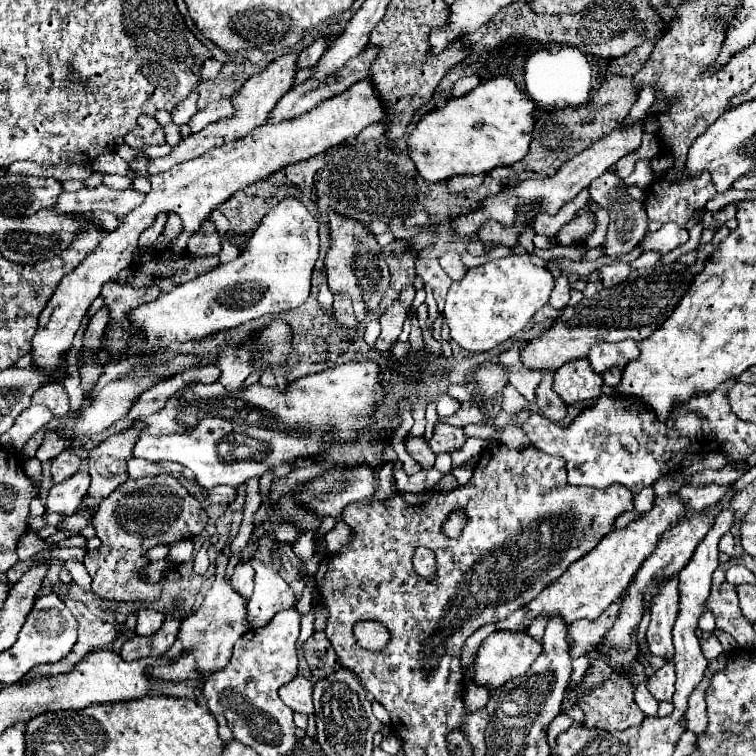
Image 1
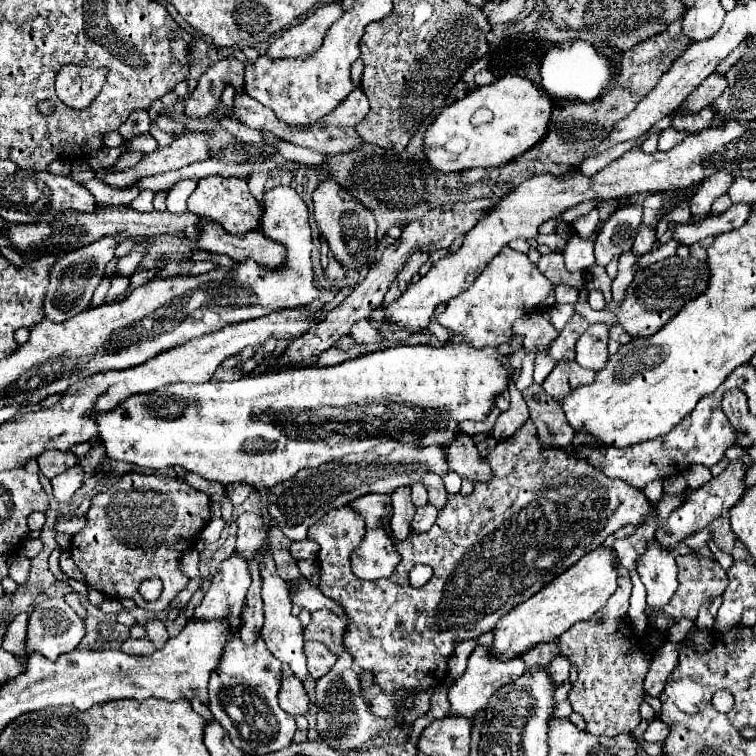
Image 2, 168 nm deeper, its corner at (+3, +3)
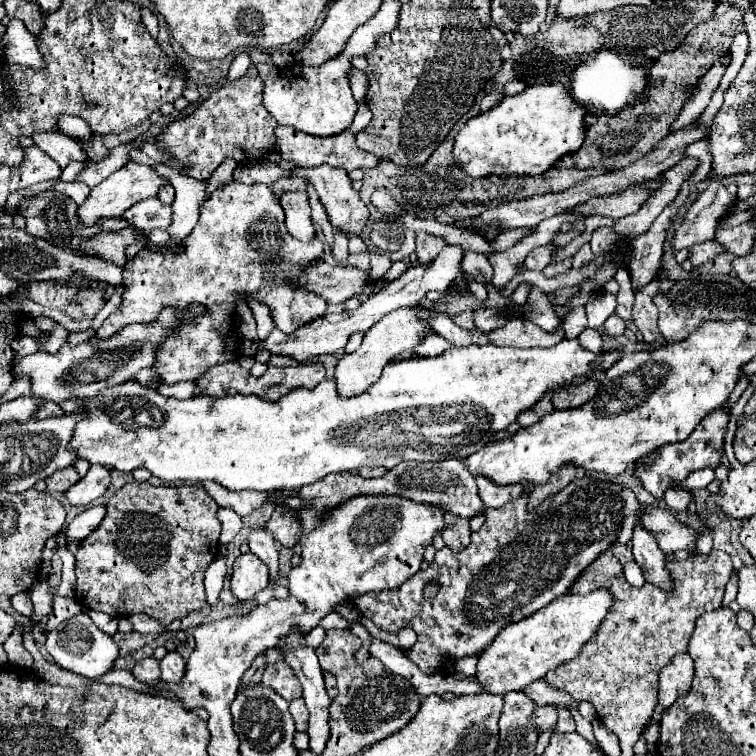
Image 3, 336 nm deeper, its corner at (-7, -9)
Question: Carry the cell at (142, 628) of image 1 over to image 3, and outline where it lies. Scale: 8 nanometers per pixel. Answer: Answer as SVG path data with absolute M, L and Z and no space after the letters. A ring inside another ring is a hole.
M168 652L160 660L160 668L162 668L162 680L178 682L184 674L184 658L180 656L180 652Z

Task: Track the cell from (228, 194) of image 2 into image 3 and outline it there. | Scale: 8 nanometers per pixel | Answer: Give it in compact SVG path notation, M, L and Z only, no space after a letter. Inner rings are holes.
M228 182L220 188L216 188L208 200L204 200L200 208L200 220L194 226L194 230L186 236L184 240L184 252L166 256L160 252L152 252L150 248L142 248L126 266L124 266L124 282L126 290L122 294L122 310L116 314L110 314L104 324L98 328L96 336L98 338L110 338L114 332L124 328L126 324L134 322L152 322L156 314L162 310L164 304L184 308L192 302L200 302L208 308L206 318L198 318L194 324L180 326L172 336L166 338L166 342L158 350L158 360L156 360L156 370L160 378L168 384L180 382L180 380L198 380L204 370L208 370L214 364L222 364L232 360L232 356L238 352L240 337L235 330L235 322L232 320L236 312L236 294L250 292L254 298L262 300L264 304L270 306L272 318L278 330L282 332L294 332L296 328L324 316L326 312L326 302L316 296L308 294L306 290L292 290L292 286L286 282L288 278L294 278L300 268L306 264L312 264L320 260L324 244L316 238L310 244L304 244L300 240L294 240L286 226L284 226L284 212L278 202L278 196L270 190L266 184L240 184L240 182Z

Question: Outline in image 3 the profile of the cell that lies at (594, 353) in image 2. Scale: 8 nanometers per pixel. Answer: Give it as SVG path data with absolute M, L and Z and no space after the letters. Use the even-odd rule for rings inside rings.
M612 314L612 316L606 320L604 328L606 328L608 336L622 336L622 334L624 334L624 330L626 330L624 320L622 320L620 316L616 316L616 314Z

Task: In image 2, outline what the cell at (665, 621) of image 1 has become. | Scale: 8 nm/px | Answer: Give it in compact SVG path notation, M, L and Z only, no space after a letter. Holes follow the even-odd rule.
M652 538L646 544L646 552L638 556L636 570L648 590L648 606L662 608L662 604L666 604L678 588L674 554Z

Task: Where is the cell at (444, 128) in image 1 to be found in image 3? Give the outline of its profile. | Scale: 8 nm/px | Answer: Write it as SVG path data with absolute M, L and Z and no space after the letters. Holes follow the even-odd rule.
M538 84L528 86L524 92L516 96L504 96L496 106L488 112L482 112L466 122L466 126L458 132L454 140L454 164L472 178L482 176L526 176L526 174L542 174L554 162L558 162L564 154L576 152L584 142L584 116L586 108L582 108L562 84Z

